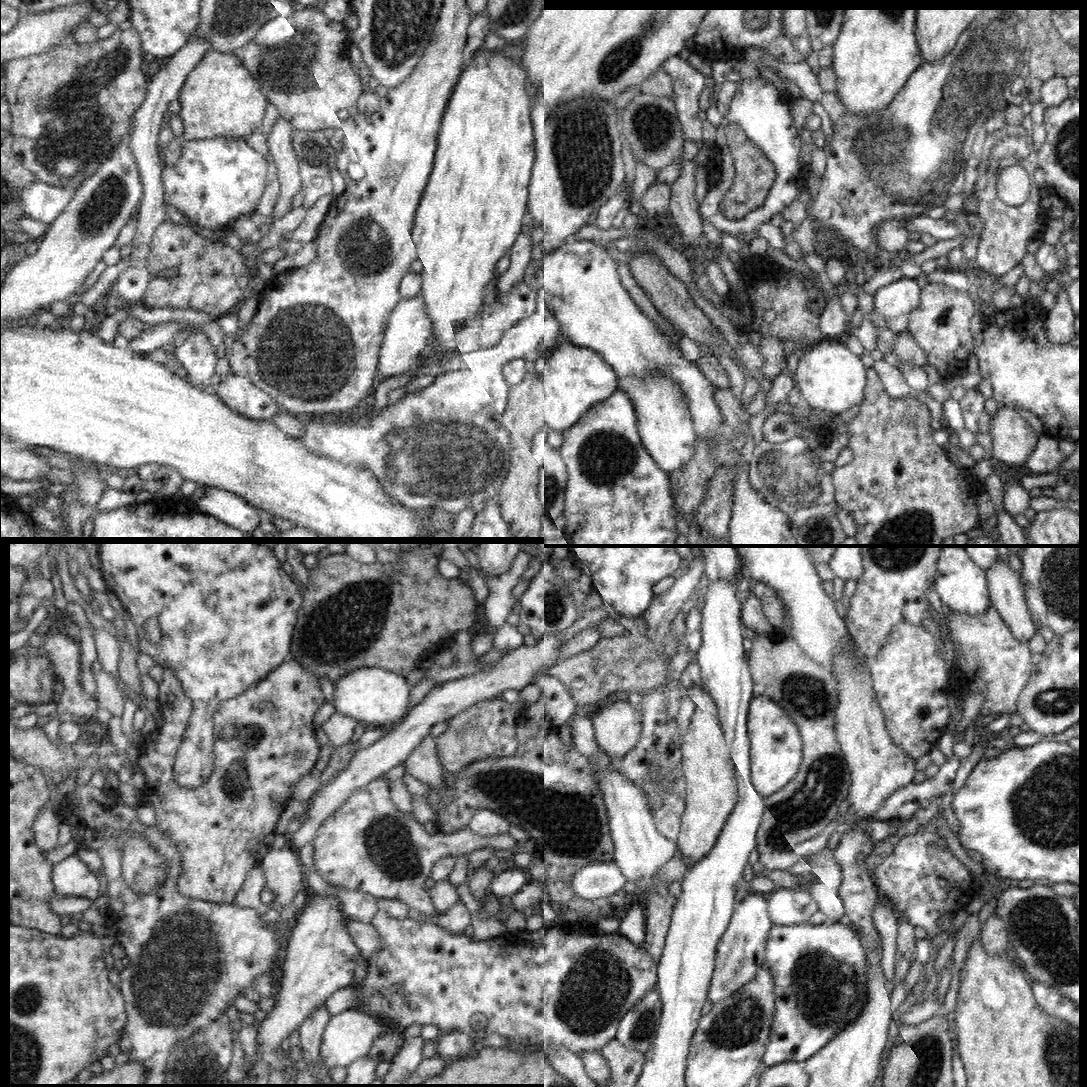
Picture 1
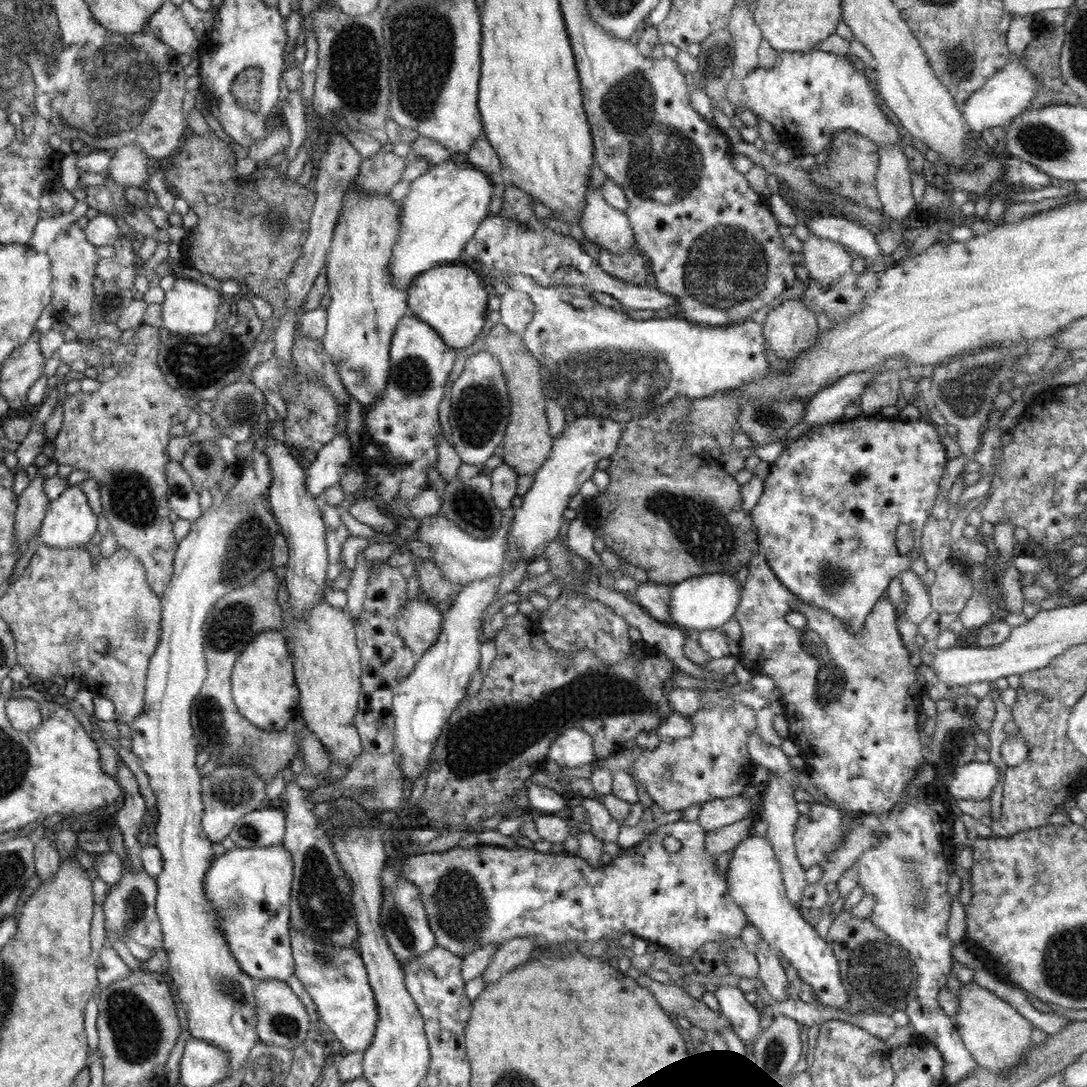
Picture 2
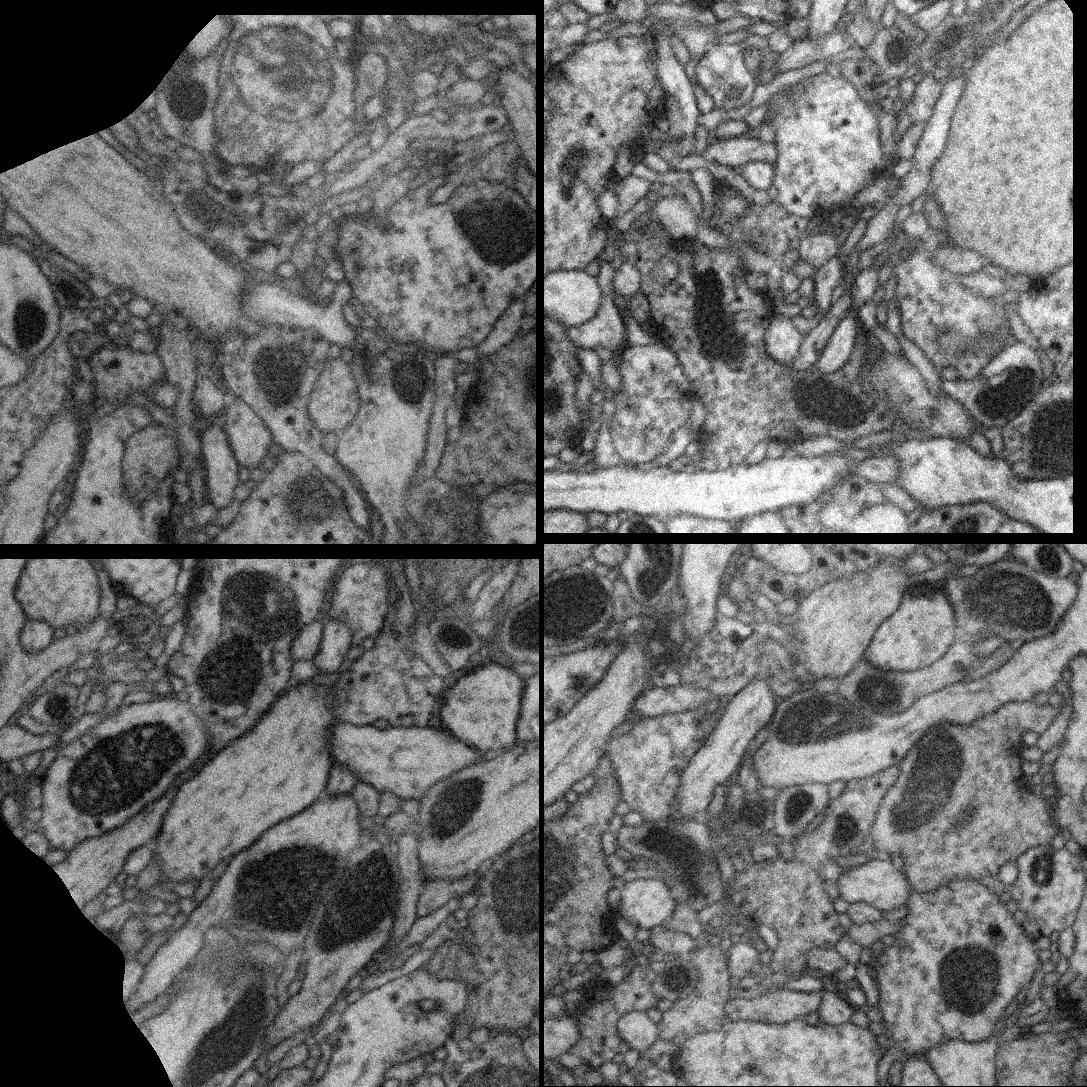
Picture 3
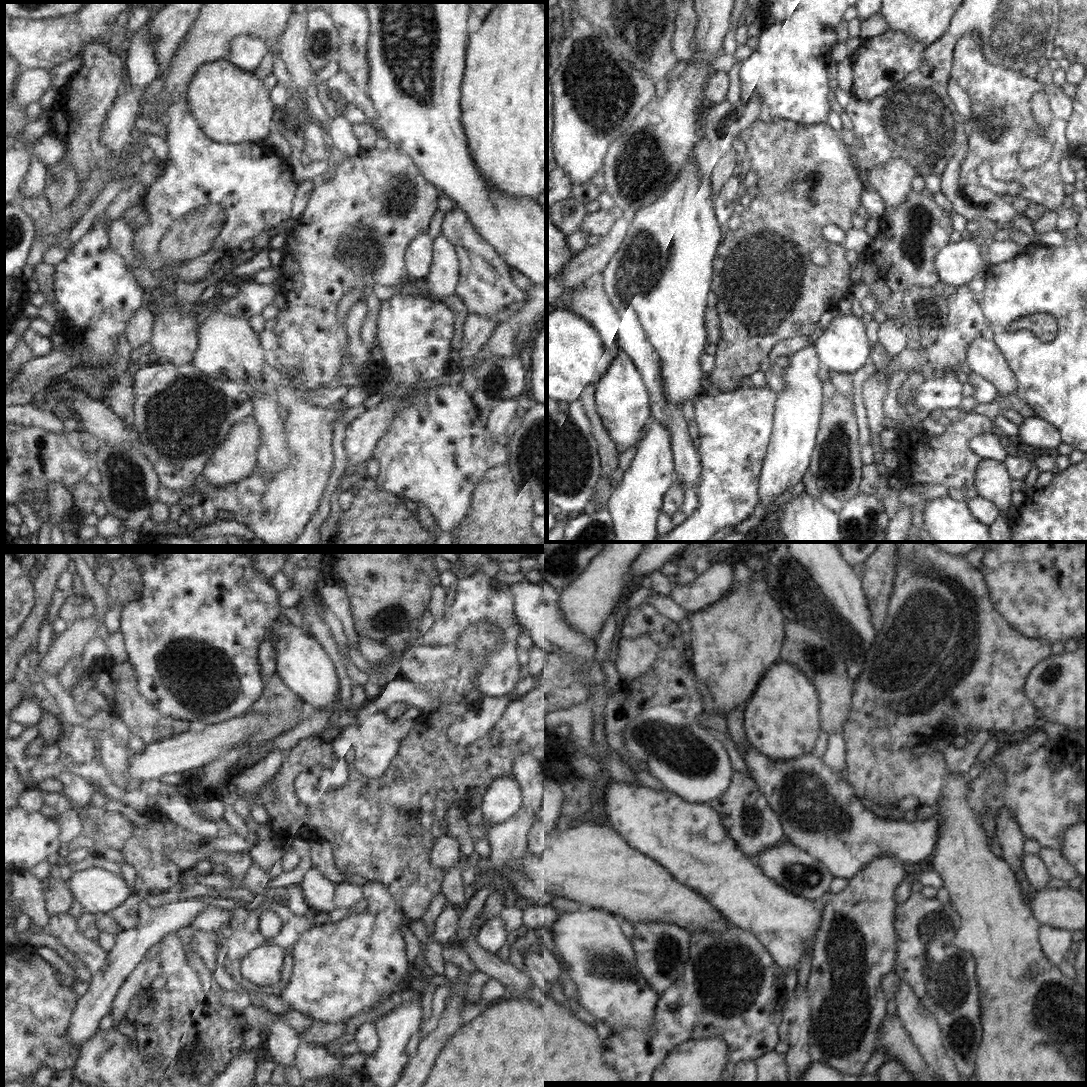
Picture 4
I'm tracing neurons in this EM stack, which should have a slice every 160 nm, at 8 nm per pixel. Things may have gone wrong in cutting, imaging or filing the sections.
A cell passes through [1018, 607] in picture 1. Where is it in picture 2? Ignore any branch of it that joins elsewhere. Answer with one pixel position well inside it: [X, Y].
[32, 503]

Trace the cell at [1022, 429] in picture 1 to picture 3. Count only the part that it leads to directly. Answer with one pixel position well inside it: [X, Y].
[780, 1005]

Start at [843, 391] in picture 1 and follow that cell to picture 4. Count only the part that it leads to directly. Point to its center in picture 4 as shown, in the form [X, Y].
[842, 346]

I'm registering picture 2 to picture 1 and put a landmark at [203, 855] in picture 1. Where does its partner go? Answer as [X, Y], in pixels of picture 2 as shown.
[863, 763]

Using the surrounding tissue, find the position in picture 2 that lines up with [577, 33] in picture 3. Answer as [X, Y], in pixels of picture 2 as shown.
[933, 742]

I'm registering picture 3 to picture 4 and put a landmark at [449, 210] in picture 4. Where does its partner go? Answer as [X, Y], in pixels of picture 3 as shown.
[276, 705]

